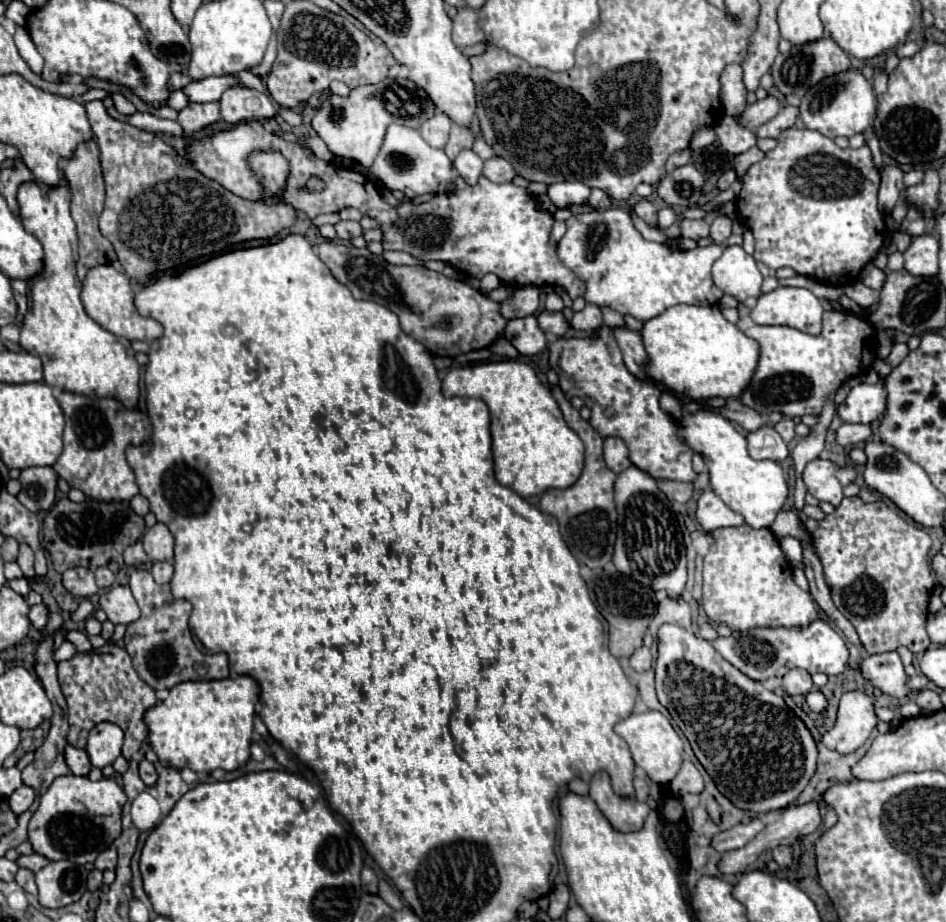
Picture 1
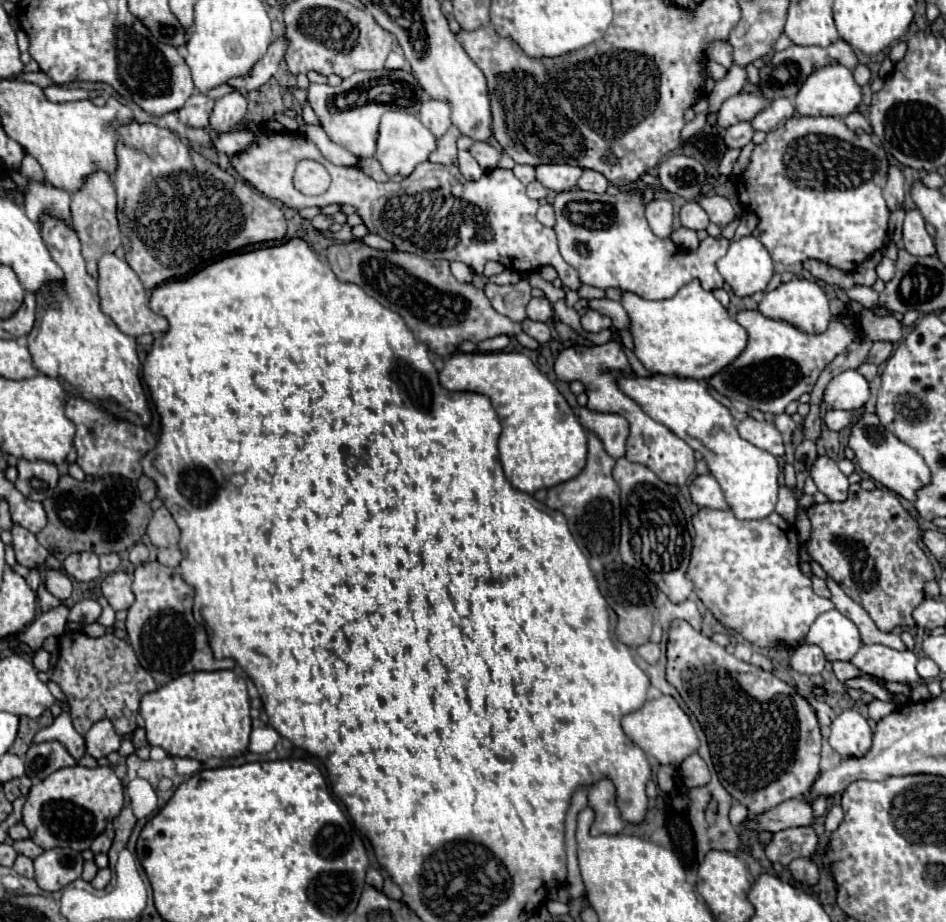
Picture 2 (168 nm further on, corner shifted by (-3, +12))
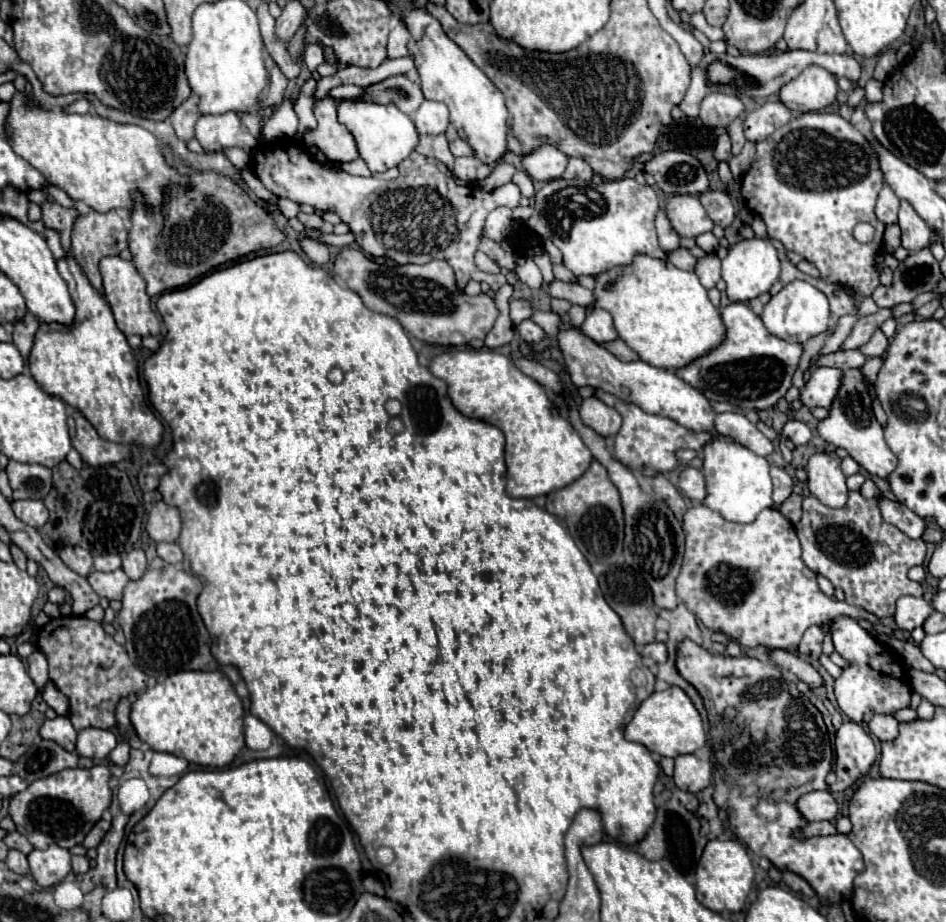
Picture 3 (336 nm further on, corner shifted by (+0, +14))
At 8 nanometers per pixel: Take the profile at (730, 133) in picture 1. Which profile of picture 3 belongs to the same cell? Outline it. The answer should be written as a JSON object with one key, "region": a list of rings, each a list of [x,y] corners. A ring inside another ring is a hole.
{"region":[[[723,132],[717,138],[717,146],[715,146],[715,158],[717,160],[729,160],[729,152],[731,152],[731,138],[727,132]]]}

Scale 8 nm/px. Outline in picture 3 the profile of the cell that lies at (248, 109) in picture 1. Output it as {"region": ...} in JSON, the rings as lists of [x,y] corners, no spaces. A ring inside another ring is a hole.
{"region":[[[237,112],[201,116],[195,126],[195,136],[201,142],[201,146],[209,152],[239,146],[247,154],[253,154],[253,150],[257,148],[257,140],[241,126]]]}

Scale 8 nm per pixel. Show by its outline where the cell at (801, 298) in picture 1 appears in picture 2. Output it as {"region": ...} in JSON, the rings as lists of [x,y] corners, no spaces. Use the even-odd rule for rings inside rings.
{"region":[[[794,278],[788,284],[780,284],[776,290],[766,292],[764,300],[758,306],[758,310],[766,318],[784,320],[784,322],[796,326],[798,330],[804,330],[806,334],[820,334],[820,332],[824,332],[828,328],[828,324],[830,324],[830,318],[832,318],[830,302],[828,302],[826,292],[816,282],[810,282],[806,278]]]}

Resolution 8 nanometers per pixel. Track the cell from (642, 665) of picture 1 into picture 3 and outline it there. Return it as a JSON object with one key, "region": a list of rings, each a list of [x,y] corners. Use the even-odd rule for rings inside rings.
{"region":[[[651,642],[651,644],[643,646],[641,656],[653,658],[655,662],[665,662],[665,660],[667,660],[667,648],[665,648],[665,644],[661,644],[661,642]]]}

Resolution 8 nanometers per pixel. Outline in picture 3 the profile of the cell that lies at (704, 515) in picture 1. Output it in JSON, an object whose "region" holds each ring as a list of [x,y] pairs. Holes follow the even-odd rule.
{"region":[[[685,468],[681,472],[681,476],[679,476],[679,488],[693,502],[703,502],[707,498],[705,478],[703,478],[703,474],[697,468]]]}

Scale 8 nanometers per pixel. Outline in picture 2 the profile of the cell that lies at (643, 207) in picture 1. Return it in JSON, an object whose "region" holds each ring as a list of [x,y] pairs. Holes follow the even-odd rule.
{"region":[[[652,200],[646,208],[646,218],[650,222],[652,232],[658,238],[670,238],[672,234],[672,204],[668,200]]]}

